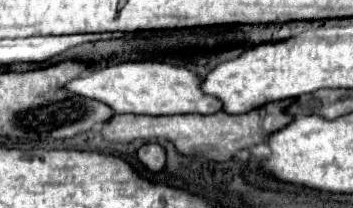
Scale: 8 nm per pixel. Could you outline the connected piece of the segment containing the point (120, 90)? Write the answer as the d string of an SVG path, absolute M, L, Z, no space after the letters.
M125 61L95 69L89 75L77 77L67 83L67 89L97 101L107 103L115 113L133 115L177 115L177 113L201 113L213 115L223 109L223 103L203 93L201 77L187 67L161 63L161 61Z

